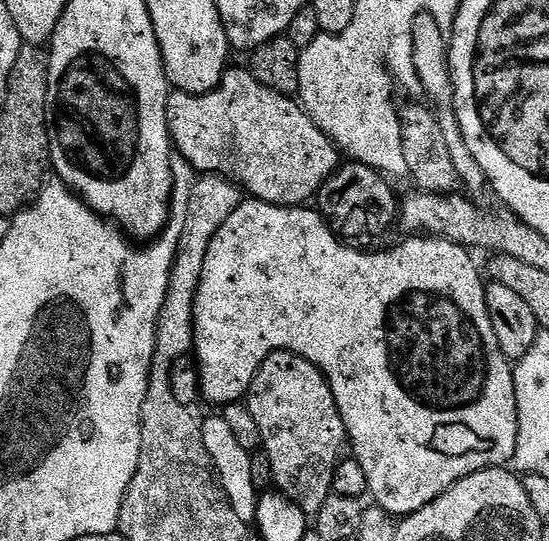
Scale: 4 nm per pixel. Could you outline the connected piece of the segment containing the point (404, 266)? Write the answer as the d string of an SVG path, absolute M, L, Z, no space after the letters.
M244 200L238 205L236 212L232 212L232 216L228 216L228 220L220 224L216 236L212 236L212 244L208 244L208 256L204 256L204 272L200 276L200 288L194 305L192 354L196 359L202 398L215 402L215 407L218 408L227 406L230 402L243 401L262 359L277 350L291 350L316 364L336 396L340 416L346 425L349 445L354 445L353 457L358 459L360 468L364 468L364 476L368 476L369 493L374 494L373 501L391 516L414 514L420 508L432 504L432 500L439 498L444 491L451 490L460 480L481 470L505 467L516 452L518 435L514 366L496 340L496 332L488 316L486 286L478 275L477 264L470 259L471 251L447 238L410 236L405 240L407 242L400 243L395 250L386 250L383 254L365 254L362 251L365 249L355 248L341 241L317 209Z

